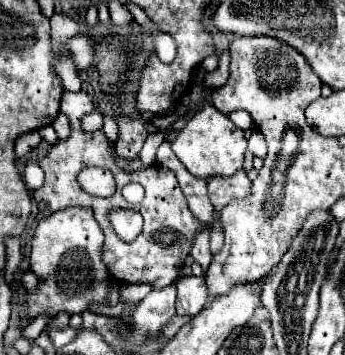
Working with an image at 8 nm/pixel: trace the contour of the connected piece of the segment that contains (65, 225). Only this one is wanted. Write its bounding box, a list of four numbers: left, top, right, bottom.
[26,208,112,316]

